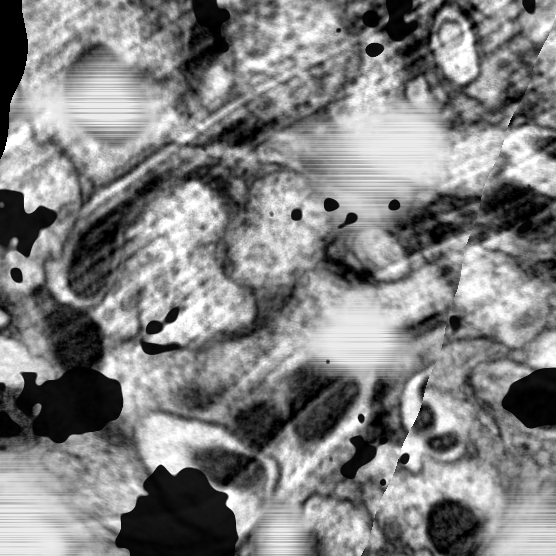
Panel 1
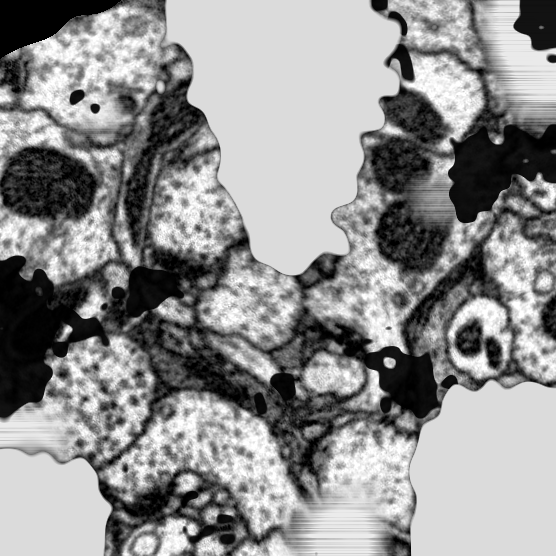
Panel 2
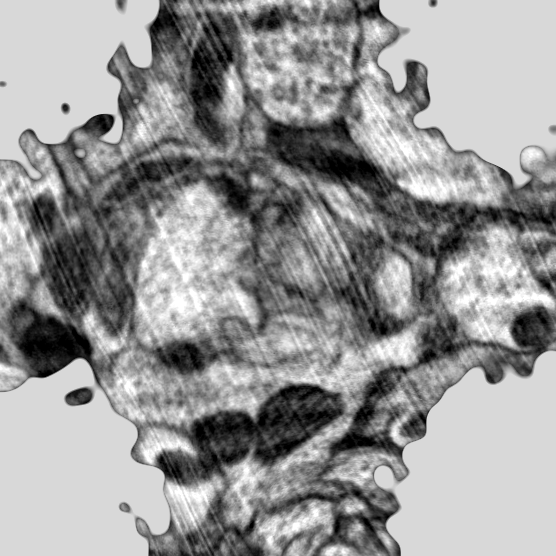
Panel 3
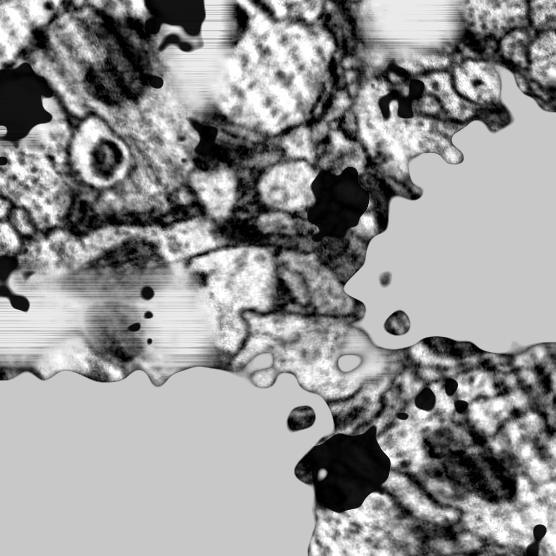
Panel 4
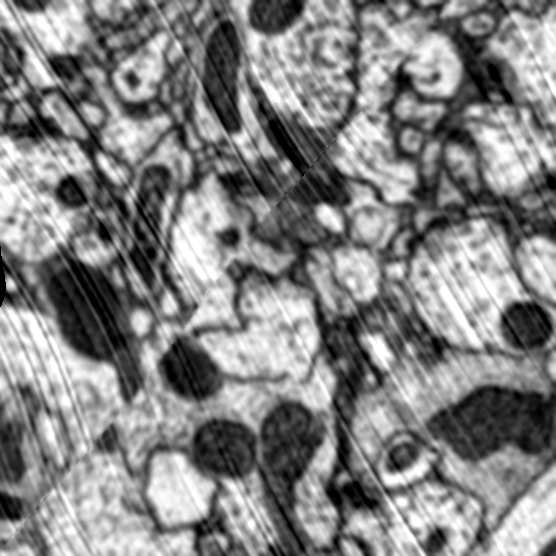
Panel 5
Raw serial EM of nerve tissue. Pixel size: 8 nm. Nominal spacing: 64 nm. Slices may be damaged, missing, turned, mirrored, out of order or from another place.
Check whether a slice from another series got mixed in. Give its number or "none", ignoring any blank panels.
none

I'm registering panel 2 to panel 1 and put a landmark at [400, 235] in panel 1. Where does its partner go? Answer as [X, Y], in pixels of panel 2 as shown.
[326, 404]

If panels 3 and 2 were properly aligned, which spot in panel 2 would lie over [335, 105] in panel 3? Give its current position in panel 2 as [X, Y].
[151, 398]

